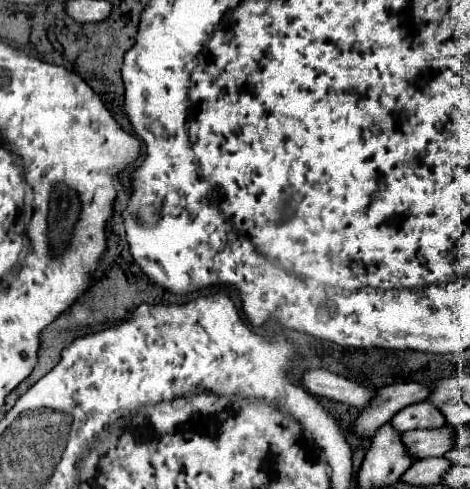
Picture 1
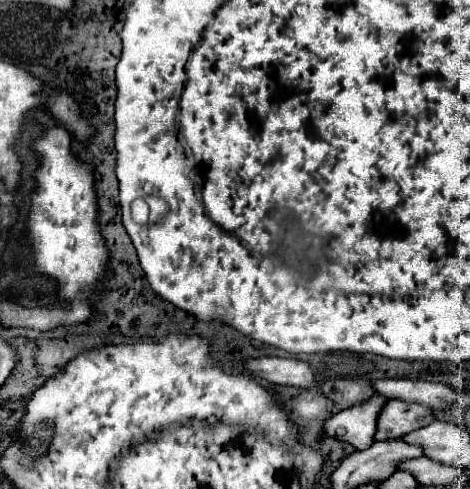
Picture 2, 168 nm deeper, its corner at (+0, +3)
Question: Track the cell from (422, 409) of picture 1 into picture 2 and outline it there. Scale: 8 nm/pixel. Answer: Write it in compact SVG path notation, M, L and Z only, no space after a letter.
M387 400L377 416L377 430L373 440L401 438L413 430L431 424L435 418L427 406L407 404L403 400Z

